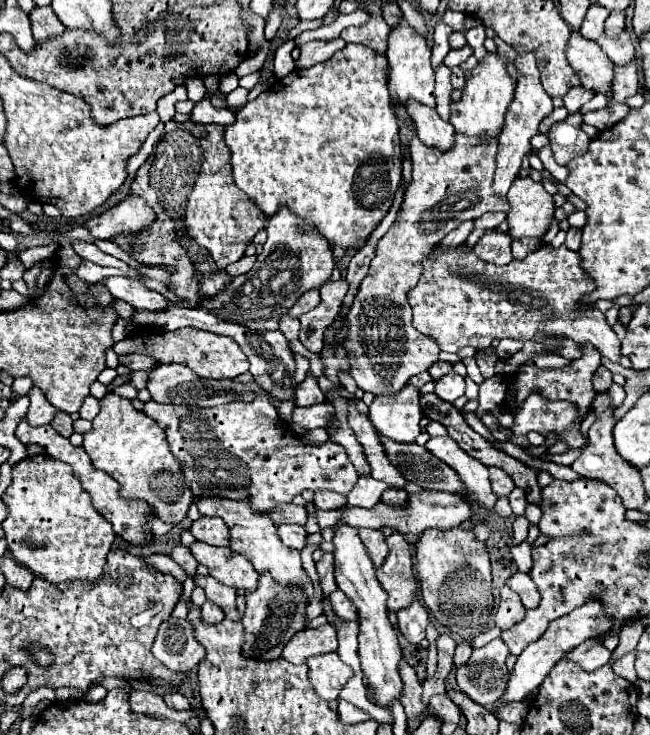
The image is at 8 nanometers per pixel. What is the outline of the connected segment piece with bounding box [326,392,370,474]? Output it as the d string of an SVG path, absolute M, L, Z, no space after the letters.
M330 392L326 394L326 398L334 404L336 408L336 418L330 422L330 426L326 428L328 434L330 434L330 440L342 444L348 452L348 458L350 462L356 466L358 474L368 474L370 468L366 464L366 456L362 456L362 446L358 444L354 432L350 430L350 426L346 424L346 398L338 396L336 392Z

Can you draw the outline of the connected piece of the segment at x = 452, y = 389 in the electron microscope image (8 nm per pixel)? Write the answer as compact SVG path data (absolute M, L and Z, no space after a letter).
M448 372L446 376L434 380L434 384L436 384L434 394L444 402L454 402L456 398L464 396L464 378L458 376L456 372Z

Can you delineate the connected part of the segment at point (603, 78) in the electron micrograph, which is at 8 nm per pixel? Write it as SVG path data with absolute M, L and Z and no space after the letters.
M572 30L566 48L566 60L580 76L584 88L610 96L610 80L614 78L612 72L614 64L594 40L584 38L580 30Z

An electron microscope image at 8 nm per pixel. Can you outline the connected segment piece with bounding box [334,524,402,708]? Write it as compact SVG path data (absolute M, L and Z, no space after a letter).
M338 524L334 528L334 564L336 564L336 582L338 588L356 604L358 616L360 616L360 634L358 634L358 656L362 662L364 678L368 678L368 686L376 698L376 704L386 708L394 698L400 698L402 694L402 680L398 674L398 660L402 658L402 650L398 644L398 636L388 620L388 608L386 608L386 592L378 584L378 578L374 576L376 568L364 548L364 544L358 538L358 530L350 528L346 524Z

